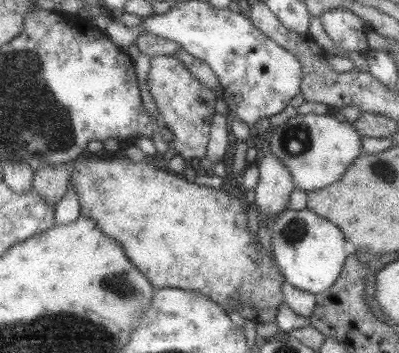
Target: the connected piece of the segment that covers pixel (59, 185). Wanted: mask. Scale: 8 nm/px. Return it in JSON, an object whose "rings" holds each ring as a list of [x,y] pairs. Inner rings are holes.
{"rings":[[[68,163],[38,168],[33,173],[32,189],[41,196],[45,204],[55,207],[65,194],[70,182],[69,175]]]}

